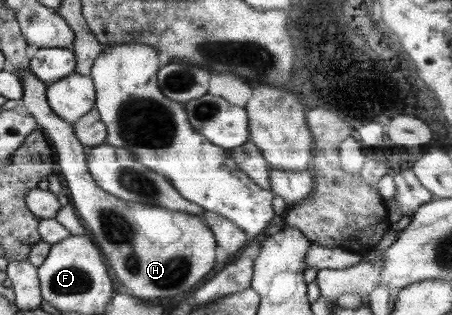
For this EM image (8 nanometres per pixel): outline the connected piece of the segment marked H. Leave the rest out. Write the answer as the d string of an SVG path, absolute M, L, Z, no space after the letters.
M30 70L18 71L17 74L23 84L24 105L36 120L38 127L44 128L48 132L53 146L56 147L58 169L68 182L73 208L79 216L78 218L82 219L88 232L90 234L92 232L94 243L103 253L104 259L110 262L118 280L130 290L132 296L138 296L138 298L168 298L168 296L176 296L182 292L192 292L204 278L207 278L208 272L218 265L221 258L214 233L205 224L202 217L178 212L178 210L160 208L160 206L150 206L150 204L125 202L113 194L105 192L88 171L86 146L77 139L74 125L64 121L62 117L58 117L51 109L50 102L47 101L48 85L40 81Z

